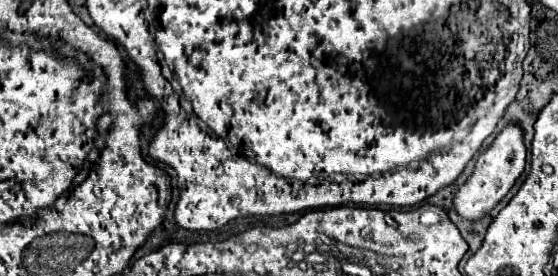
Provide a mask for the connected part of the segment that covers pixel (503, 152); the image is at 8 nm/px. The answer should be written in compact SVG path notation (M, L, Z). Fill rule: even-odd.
M508 124L492 142L492 146L482 152L476 160L472 176L458 188L454 194L454 210L464 218L464 220L480 220L484 218L500 200L502 196L514 186L518 176L524 172L526 165L526 147L522 140L522 130L516 124Z

